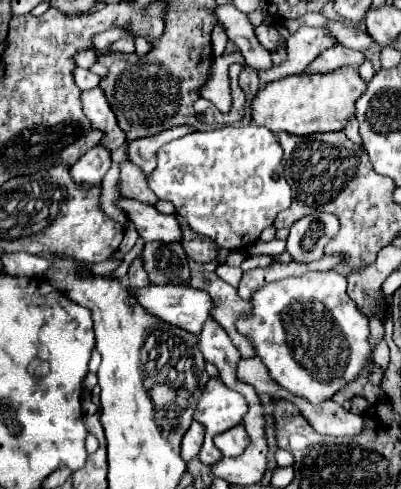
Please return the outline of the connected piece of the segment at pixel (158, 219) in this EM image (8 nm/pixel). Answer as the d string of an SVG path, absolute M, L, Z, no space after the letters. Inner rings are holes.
M118 198L116 206L132 220L138 236L158 242L180 242L180 226L174 214L160 214L154 206L142 204L130 198Z

